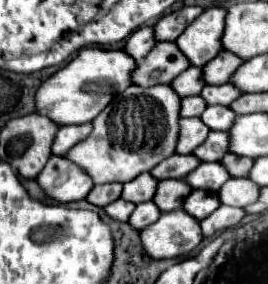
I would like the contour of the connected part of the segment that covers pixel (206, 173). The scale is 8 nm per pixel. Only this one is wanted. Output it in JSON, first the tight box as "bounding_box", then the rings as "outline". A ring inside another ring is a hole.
{"bounding_box":[185,162,231,192],"outline":[[[203,162],[199,164],[187,178],[185,182],[193,188],[193,190],[207,190],[207,192],[217,192],[231,176],[227,174],[227,170],[223,168],[221,162]]]}

